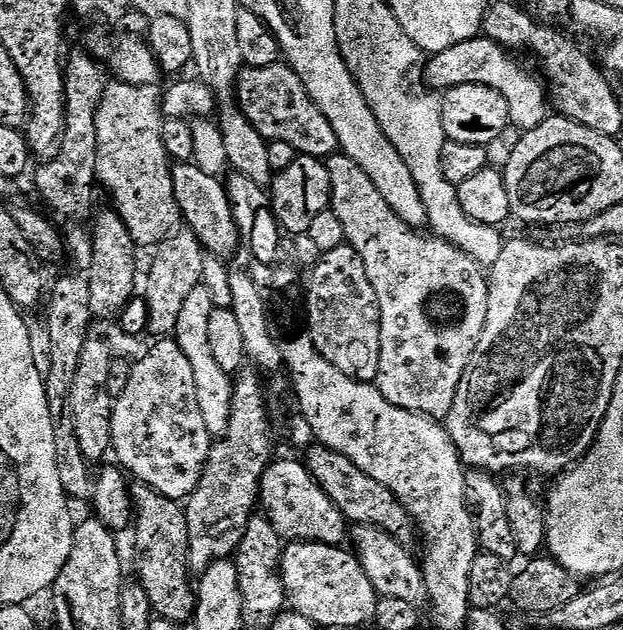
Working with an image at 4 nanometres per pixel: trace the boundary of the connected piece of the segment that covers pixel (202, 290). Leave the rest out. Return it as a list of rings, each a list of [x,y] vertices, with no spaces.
[[[199,284],[186,296],[185,305],[177,318],[173,339],[181,347],[181,351],[185,351],[189,367],[193,367],[193,387],[197,387],[197,407],[201,407],[205,427],[212,439],[218,439],[226,433],[229,415],[233,411],[233,377],[232,374],[221,371],[220,364],[213,357],[213,347],[209,347],[209,315],[213,315],[217,301],[207,285]]]

